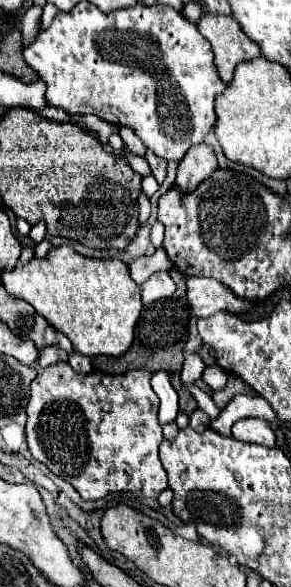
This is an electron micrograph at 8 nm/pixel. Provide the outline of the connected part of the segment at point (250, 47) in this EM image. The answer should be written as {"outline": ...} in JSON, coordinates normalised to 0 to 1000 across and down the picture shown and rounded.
{"outline":[[[691,27],[677,41],[684,55],[725,72],[739,92],[739,112],[773,143],[794,140],[801,119],[821,106],[897,95],[897,82],[828,51],[794,27]]]}

